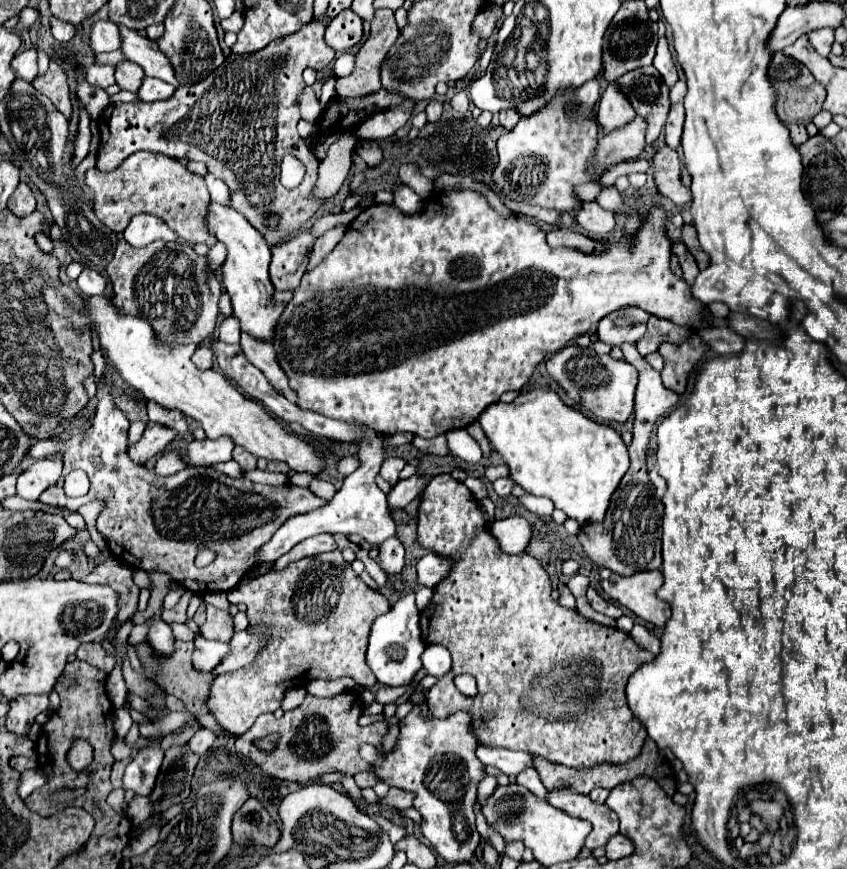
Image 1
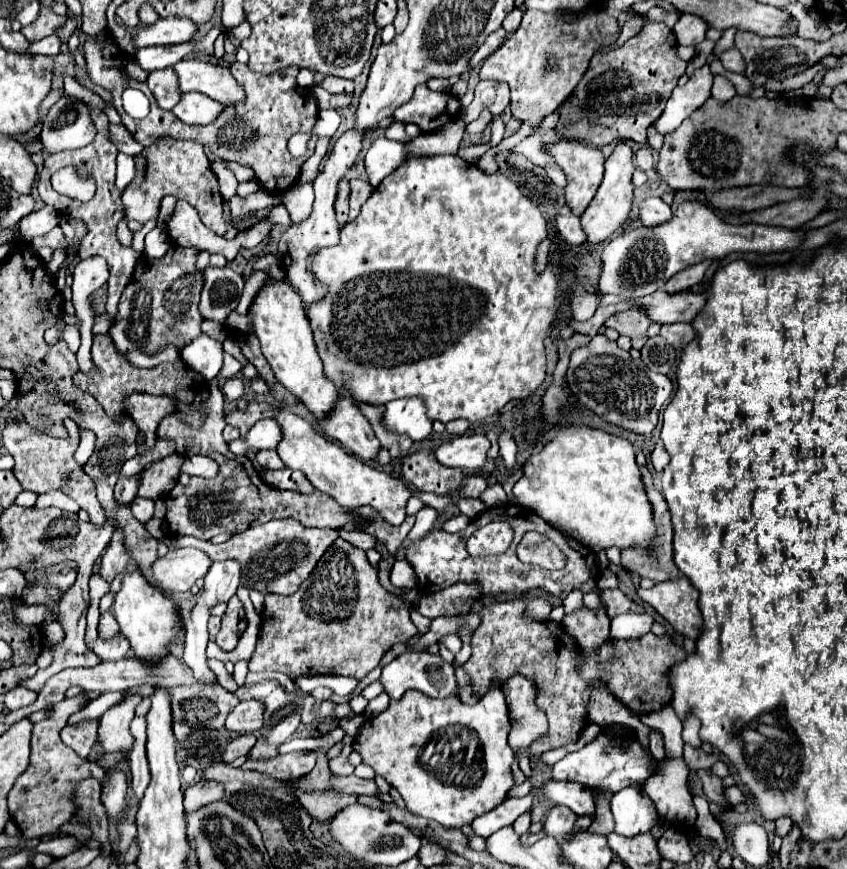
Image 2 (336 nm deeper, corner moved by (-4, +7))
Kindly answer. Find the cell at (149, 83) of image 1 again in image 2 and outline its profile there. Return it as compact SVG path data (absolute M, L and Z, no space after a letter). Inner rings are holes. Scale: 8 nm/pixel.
M187 92L181 96L179 104L171 112L185 124L207 126L209 122L213 122L213 118L217 118L217 114L221 114L221 110L223 110L221 102L205 98L205 94Z

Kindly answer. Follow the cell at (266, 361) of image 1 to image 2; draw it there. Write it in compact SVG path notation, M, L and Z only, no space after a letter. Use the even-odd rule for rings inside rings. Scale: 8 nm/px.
M341 398L337 408L331 410L325 420L319 420L319 424L331 440L337 440L343 448L361 460L369 462L377 458L381 444L377 442L367 418L349 398Z

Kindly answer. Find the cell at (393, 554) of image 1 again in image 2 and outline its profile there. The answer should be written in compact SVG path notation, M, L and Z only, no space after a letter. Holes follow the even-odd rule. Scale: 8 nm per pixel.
M281 410L275 416L275 420L281 424L285 434L281 444L277 446L277 454L287 468L301 470L317 490L321 490L323 494L329 494L345 508L371 506L393 526L399 526L405 520L405 506L407 506L407 500L411 498L411 490L407 488L407 484L363 464L359 458L351 456L341 444L325 440L325 436L317 434L307 420L287 410Z

